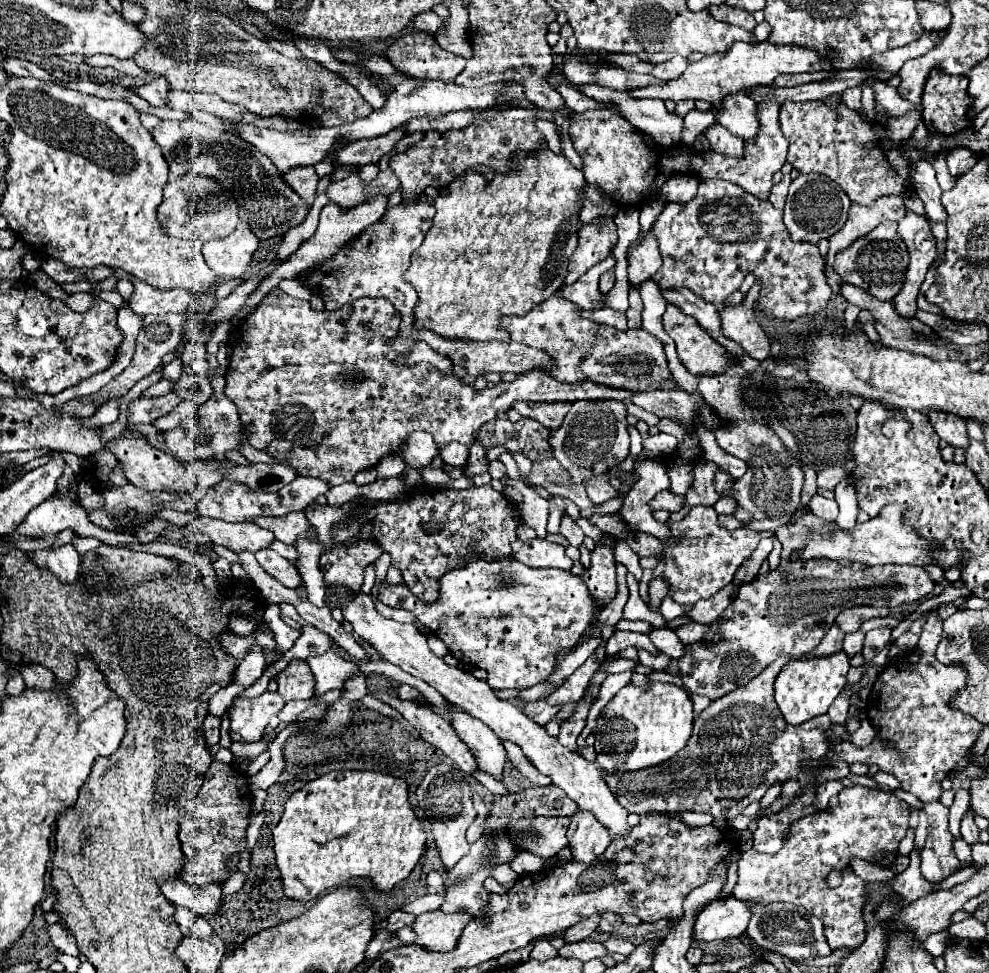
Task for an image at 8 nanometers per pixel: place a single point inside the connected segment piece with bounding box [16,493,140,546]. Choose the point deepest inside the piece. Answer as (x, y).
(59, 512)

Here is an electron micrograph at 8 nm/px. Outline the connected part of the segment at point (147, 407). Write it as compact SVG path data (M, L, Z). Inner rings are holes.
M174 391L157 398L137 398L129 406L128 421L131 424L150 424L170 413L181 402Z

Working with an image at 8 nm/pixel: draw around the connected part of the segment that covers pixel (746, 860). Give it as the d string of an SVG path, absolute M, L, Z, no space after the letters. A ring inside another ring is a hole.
M862 785L842 789L838 799L840 803L836 807L828 807L794 821L782 849L776 855L764 855L754 849L744 851L738 861L738 883L734 887L734 897L762 905L774 901L802 905L824 923L824 935L832 949L856 949L866 937L862 909L870 891L866 889L864 879L848 871L850 859L858 857L888 867L896 859L898 843L906 837L910 811L908 805L894 793ZM830 871L842 871L842 883L836 889L826 885Z

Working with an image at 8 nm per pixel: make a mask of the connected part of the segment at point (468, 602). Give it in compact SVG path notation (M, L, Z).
M514 557L496 563L474 561L462 569L454 569L454 573L448 573L448 577L440 581L440 601L436 605L420 605L420 601L408 593L406 585L390 587L386 583L382 585L380 601L388 607L414 613L430 633L446 643L460 663L486 669L486 681L496 689L528 689L542 683L552 673L558 655L578 645L582 633L590 627L592 615L598 611L580 577L572 577L570 571L562 569L532 569Z

